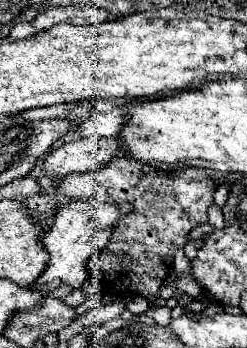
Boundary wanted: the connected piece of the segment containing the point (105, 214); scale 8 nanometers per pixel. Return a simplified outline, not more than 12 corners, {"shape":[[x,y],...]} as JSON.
{"shape":[[68,202],[36,284],[80,290],[86,262],[102,250],[130,204]]}

